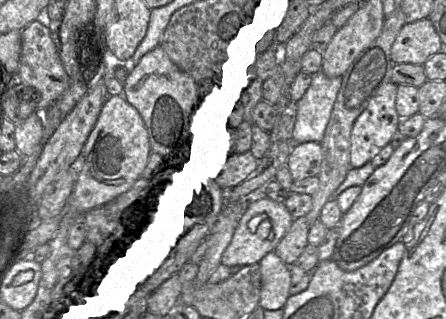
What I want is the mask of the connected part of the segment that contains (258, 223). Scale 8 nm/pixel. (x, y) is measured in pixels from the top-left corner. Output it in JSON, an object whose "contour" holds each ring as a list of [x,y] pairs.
{"contour":[[[250,197],[245,211],[237,221],[231,241],[221,255],[220,264],[228,267],[258,264],[263,256],[273,251],[288,231],[291,221],[292,216],[282,202],[263,197]]]}

